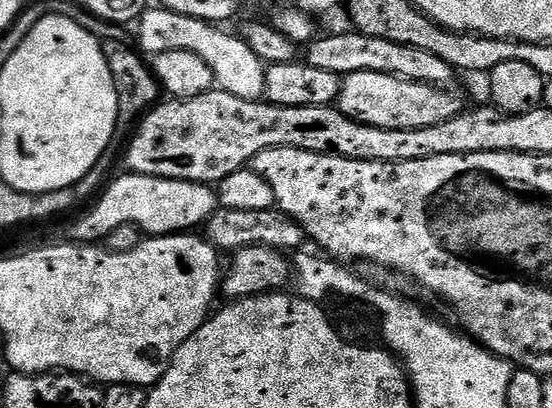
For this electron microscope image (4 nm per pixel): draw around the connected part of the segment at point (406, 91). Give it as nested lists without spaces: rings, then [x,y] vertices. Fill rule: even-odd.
[[[356,71],[343,77],[336,102],[336,108],[353,121],[396,131],[436,127],[436,123],[448,123],[448,119],[460,115],[467,105],[468,102],[454,87],[416,83],[396,75],[384,75],[380,71]]]

